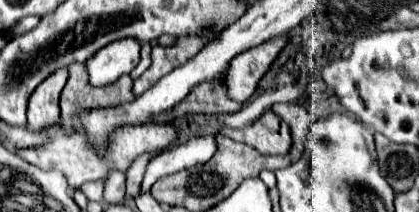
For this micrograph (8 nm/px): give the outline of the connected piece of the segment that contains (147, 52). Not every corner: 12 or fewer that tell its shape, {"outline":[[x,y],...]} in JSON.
{"outline":[[141,43],[141,63],[131,71],[136,80],[151,65],[151,45]]}

